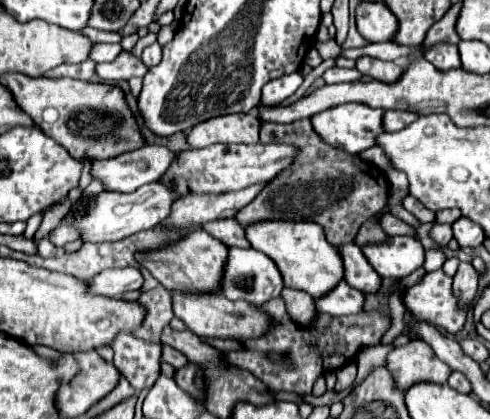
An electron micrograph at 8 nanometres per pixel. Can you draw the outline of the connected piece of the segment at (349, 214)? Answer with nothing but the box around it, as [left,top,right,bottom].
[236,120,388,246]

